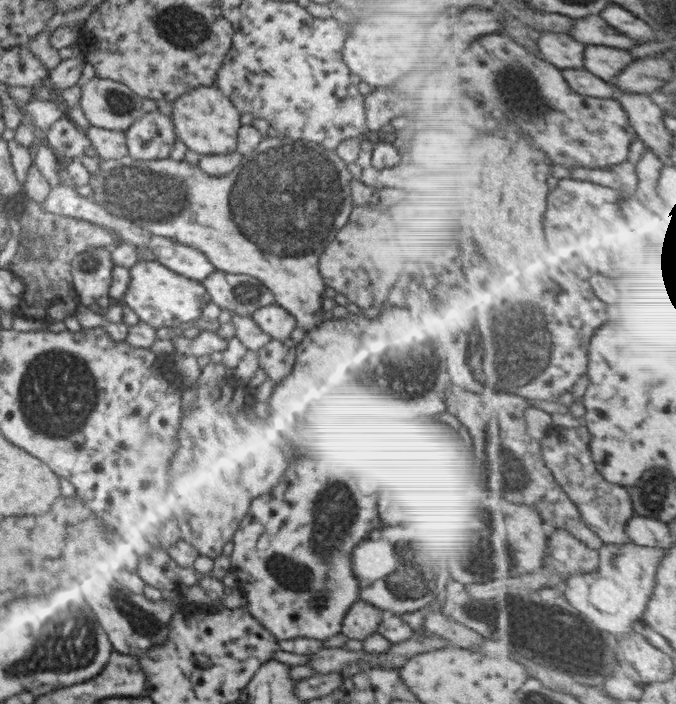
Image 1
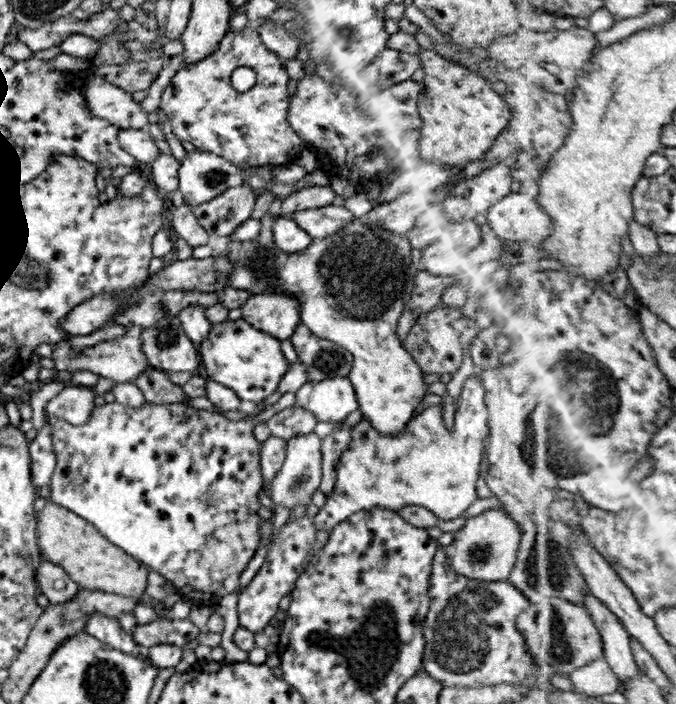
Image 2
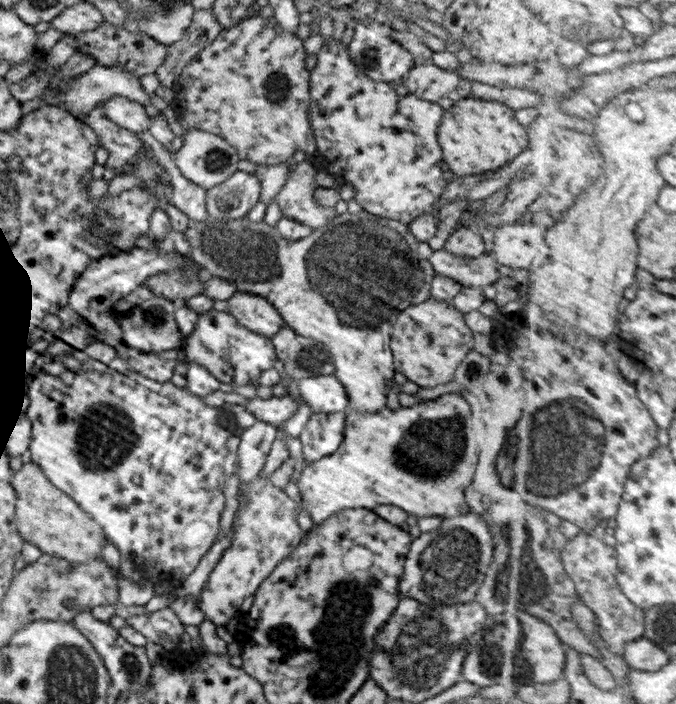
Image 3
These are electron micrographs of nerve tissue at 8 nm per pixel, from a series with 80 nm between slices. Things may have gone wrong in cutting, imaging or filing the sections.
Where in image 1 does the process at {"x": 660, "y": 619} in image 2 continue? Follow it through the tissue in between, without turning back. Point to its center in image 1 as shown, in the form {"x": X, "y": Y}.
{"x": 644, "y": 531}

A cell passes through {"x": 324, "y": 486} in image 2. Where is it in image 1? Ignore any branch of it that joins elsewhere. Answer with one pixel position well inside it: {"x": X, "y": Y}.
{"x": 277, "y": 357}

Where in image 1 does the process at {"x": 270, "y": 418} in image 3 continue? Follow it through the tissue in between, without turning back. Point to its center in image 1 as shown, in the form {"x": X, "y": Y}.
{"x": 206, "y": 343}

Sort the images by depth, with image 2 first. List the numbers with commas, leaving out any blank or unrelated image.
2, 3, 1

